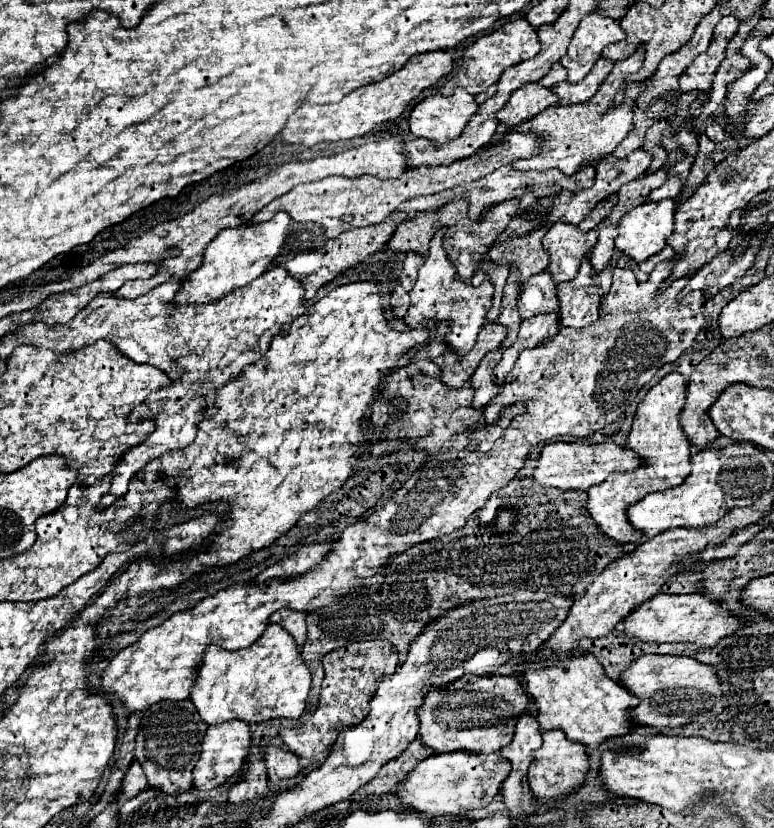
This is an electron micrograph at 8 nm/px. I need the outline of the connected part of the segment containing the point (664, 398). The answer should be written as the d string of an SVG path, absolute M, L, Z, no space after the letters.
M680 372L666 374L656 386L648 390L644 400L638 404L630 434L626 438L626 448L636 452L644 464L630 473L611 473L606 482L596 484L588 490L588 512L598 524L598 528L620 544L636 542L642 532L636 532L626 520L626 508L650 492L668 490L684 482L690 474L690 442L682 432L678 416L686 400L686 378Z

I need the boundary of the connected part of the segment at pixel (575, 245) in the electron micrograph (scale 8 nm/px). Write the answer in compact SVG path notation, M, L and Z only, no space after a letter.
M556 222L544 236L542 244L550 254L550 272L556 282L566 282L578 274L580 260L598 240L598 228L582 232L574 224Z

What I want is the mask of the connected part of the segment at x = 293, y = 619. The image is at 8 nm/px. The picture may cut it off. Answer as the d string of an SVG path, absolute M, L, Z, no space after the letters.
M280 608L280 610L276 610L276 612L270 616L270 622L282 624L282 626L292 634L292 638L296 640L298 646L304 644L304 640L306 640L304 612L296 612L296 610L290 610L290 608Z

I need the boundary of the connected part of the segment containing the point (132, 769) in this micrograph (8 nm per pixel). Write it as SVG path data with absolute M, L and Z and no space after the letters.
M132 760L128 770L126 770L126 776L122 778L122 800L128 800L130 796L136 796L136 792L142 790L142 788L148 788L146 776L142 772L140 762Z

